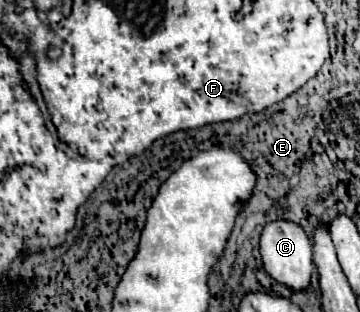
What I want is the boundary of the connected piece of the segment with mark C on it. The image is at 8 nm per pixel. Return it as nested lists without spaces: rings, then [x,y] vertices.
[[[286,220],[266,224],[260,236],[260,254],[262,254],[264,270],[278,284],[290,288],[292,292],[304,292],[310,286],[310,278],[316,270],[316,266],[312,266],[312,244],[298,224]]]

